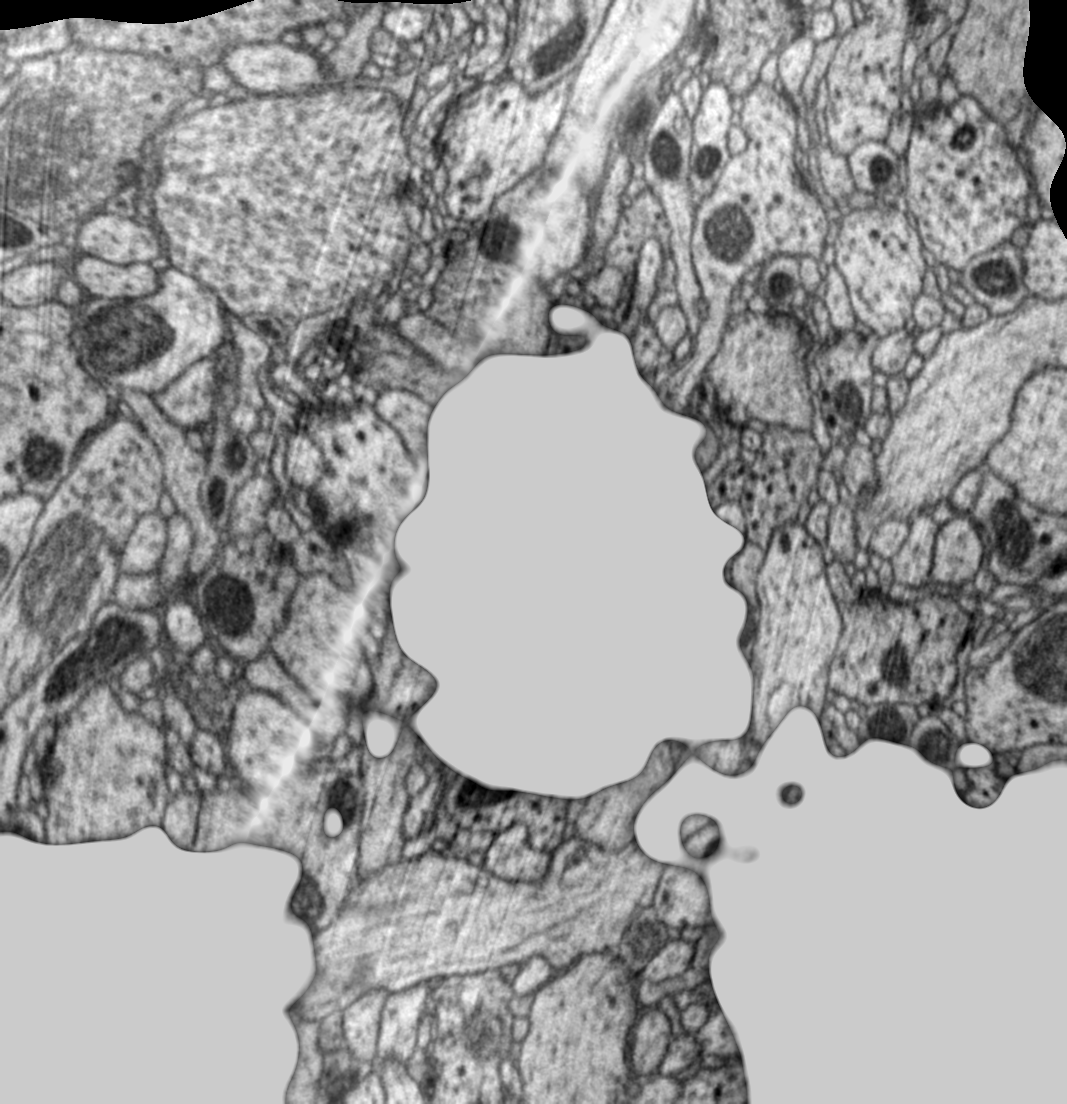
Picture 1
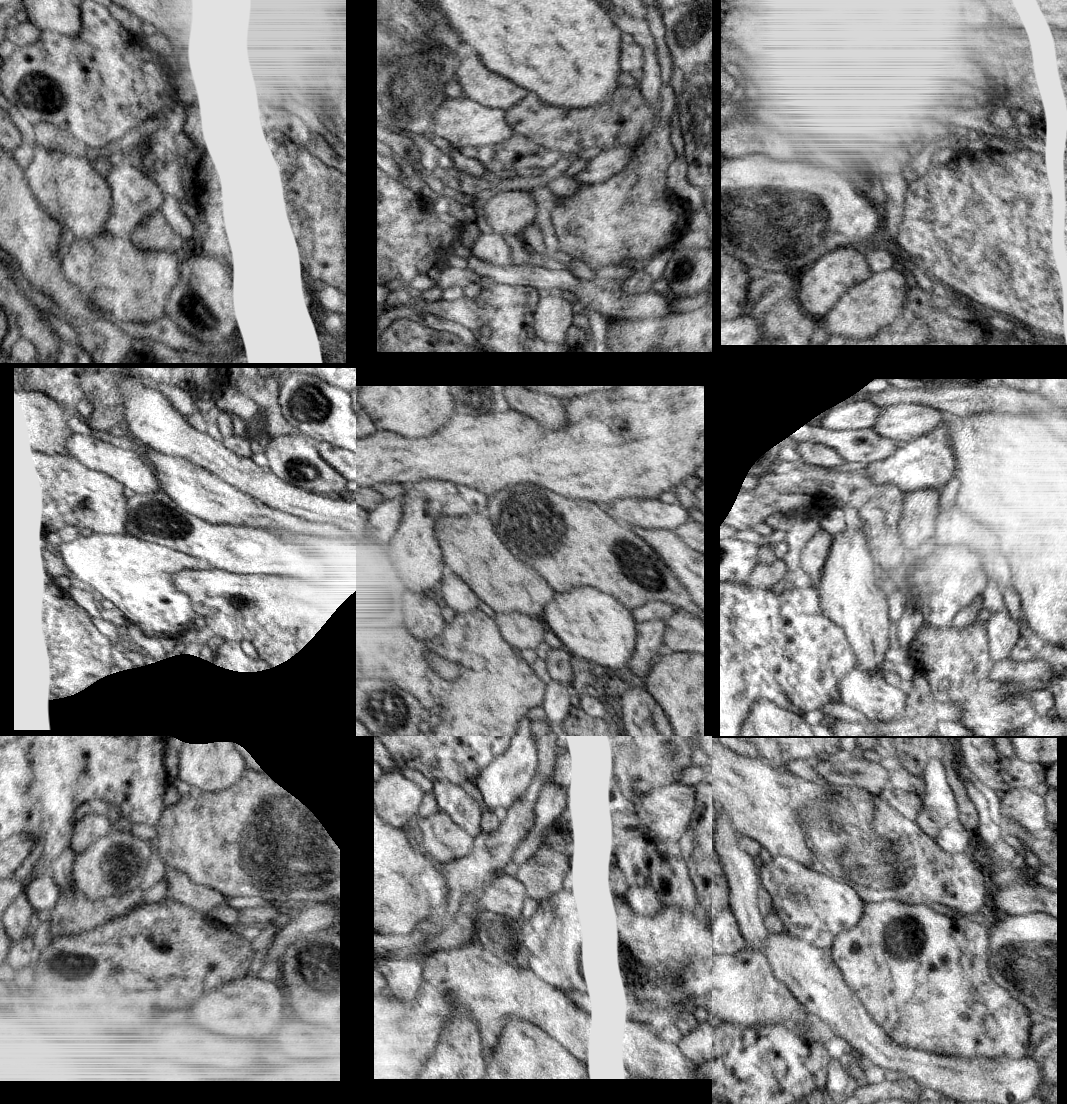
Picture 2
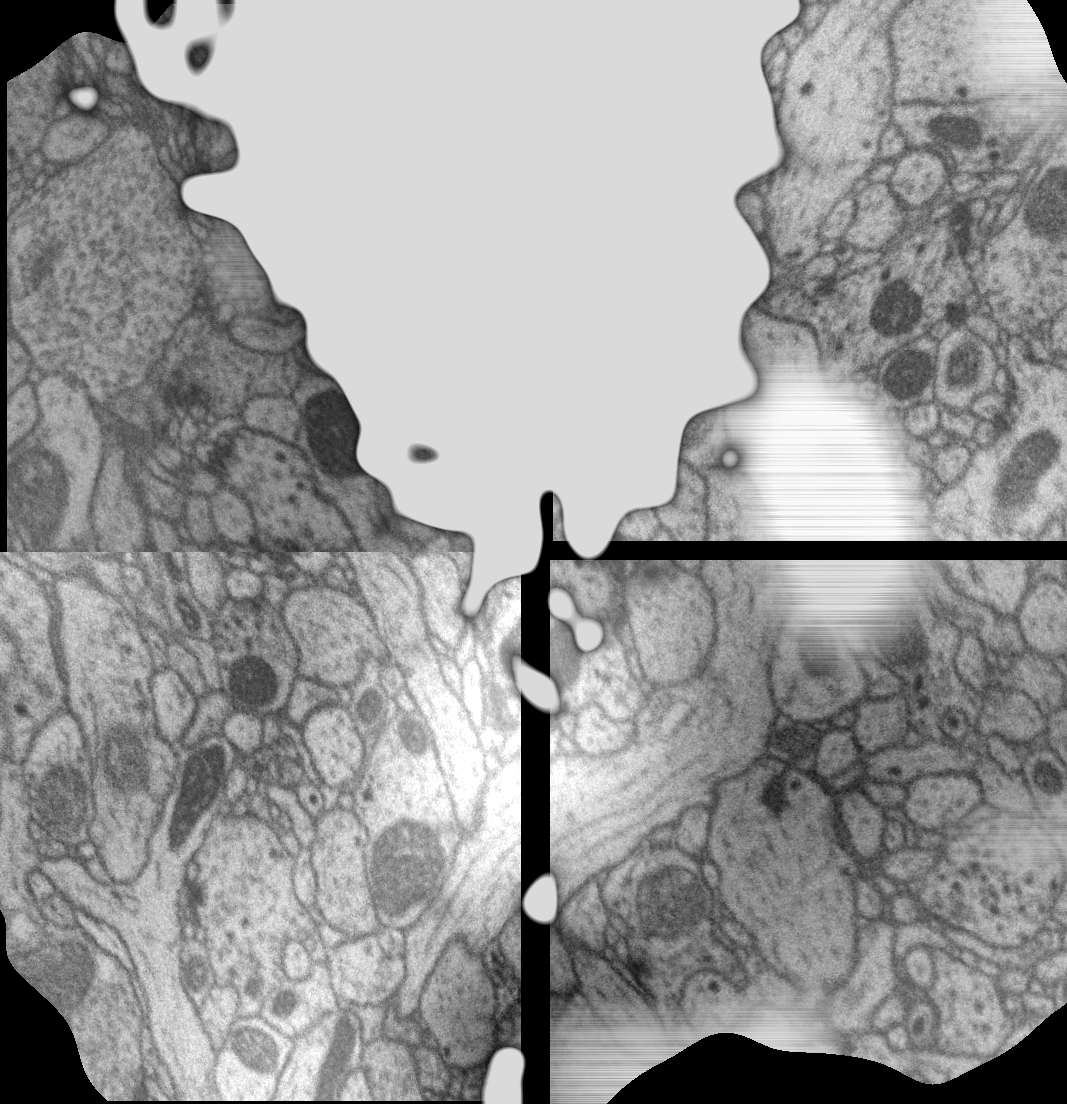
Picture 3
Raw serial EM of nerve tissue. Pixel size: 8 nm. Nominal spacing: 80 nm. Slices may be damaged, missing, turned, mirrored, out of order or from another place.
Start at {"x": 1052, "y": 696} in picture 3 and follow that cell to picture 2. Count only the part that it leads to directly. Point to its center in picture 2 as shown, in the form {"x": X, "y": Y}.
{"x": 646, "y": 754}

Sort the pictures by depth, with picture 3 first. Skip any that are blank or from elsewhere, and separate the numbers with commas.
3, 1, 2

